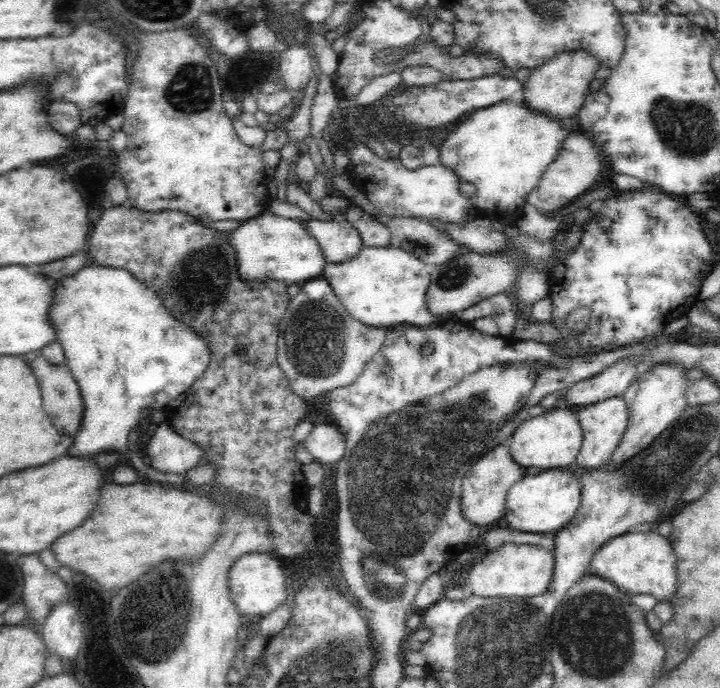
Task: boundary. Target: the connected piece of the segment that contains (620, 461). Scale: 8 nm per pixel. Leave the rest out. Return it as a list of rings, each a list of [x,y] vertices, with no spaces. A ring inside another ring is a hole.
[[[660,363],[636,375],[634,382],[626,388],[621,396],[628,405],[627,430],[624,431],[622,441],[614,450],[610,462],[605,464],[606,466],[611,466],[611,468],[624,466],[626,460],[634,458],[640,450],[646,450],[662,434],[662,431],[667,430],[676,422],[687,407],[684,392],[690,386],[691,380],[684,375],[686,372],[687,370],[682,365]]]

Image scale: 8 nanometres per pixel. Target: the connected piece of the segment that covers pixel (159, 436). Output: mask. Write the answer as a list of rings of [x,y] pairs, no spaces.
[[[166,420],[156,428],[144,452],[152,460],[151,467],[164,474],[183,474],[203,458],[202,448],[177,434]]]

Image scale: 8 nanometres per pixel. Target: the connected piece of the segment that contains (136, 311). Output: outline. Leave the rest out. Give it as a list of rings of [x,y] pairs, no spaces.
[[[82,266],[76,274],[64,278],[62,282],[56,284],[54,288],[54,296],[52,296],[52,308],[48,310],[48,319],[50,323],[54,325],[54,331],[56,331],[56,340],[62,345],[64,349],[65,365],[70,369],[74,380],[78,383],[78,388],[83,398],[84,410],[82,415],[82,426],[80,430],[76,432],[74,437],[74,442],[72,446],[68,449],[68,455],[70,457],[82,457],[88,454],[94,454],[94,452],[100,452],[100,450],[120,450],[124,454],[128,454],[128,438],[130,431],[132,431],[136,426],[139,426],[144,420],[148,420],[150,414],[156,410],[163,410],[164,406],[170,402],[173,398],[176,398],[178,394],[186,393],[187,390],[194,384],[194,381],[200,380],[202,373],[208,368],[210,362],[210,349],[208,349],[208,343],[206,343],[206,338],[202,337],[200,333],[192,330],[192,327],[178,322],[178,318],[174,318],[164,302],[152,294],[152,289],[143,285],[142,282],[134,278],[132,273],[129,273],[124,269],[117,269],[108,266]]]

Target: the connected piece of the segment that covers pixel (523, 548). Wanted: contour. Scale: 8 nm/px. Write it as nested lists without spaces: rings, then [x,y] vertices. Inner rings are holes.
[[[506,542],[486,553],[480,562],[472,566],[466,579],[470,594],[481,597],[520,597],[528,598],[544,594],[550,586],[555,568],[554,553],[541,546]]]

